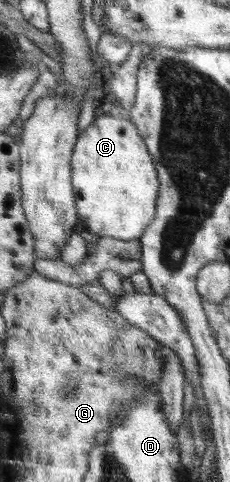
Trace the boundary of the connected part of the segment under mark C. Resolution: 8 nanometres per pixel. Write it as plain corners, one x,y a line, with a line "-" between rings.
110,113
95,117
86,130
79,133
71,164
81,227
89,228
99,237
133,240
143,235
146,228
155,220
157,212
160,181
153,159
138,127
131,120
112,116

